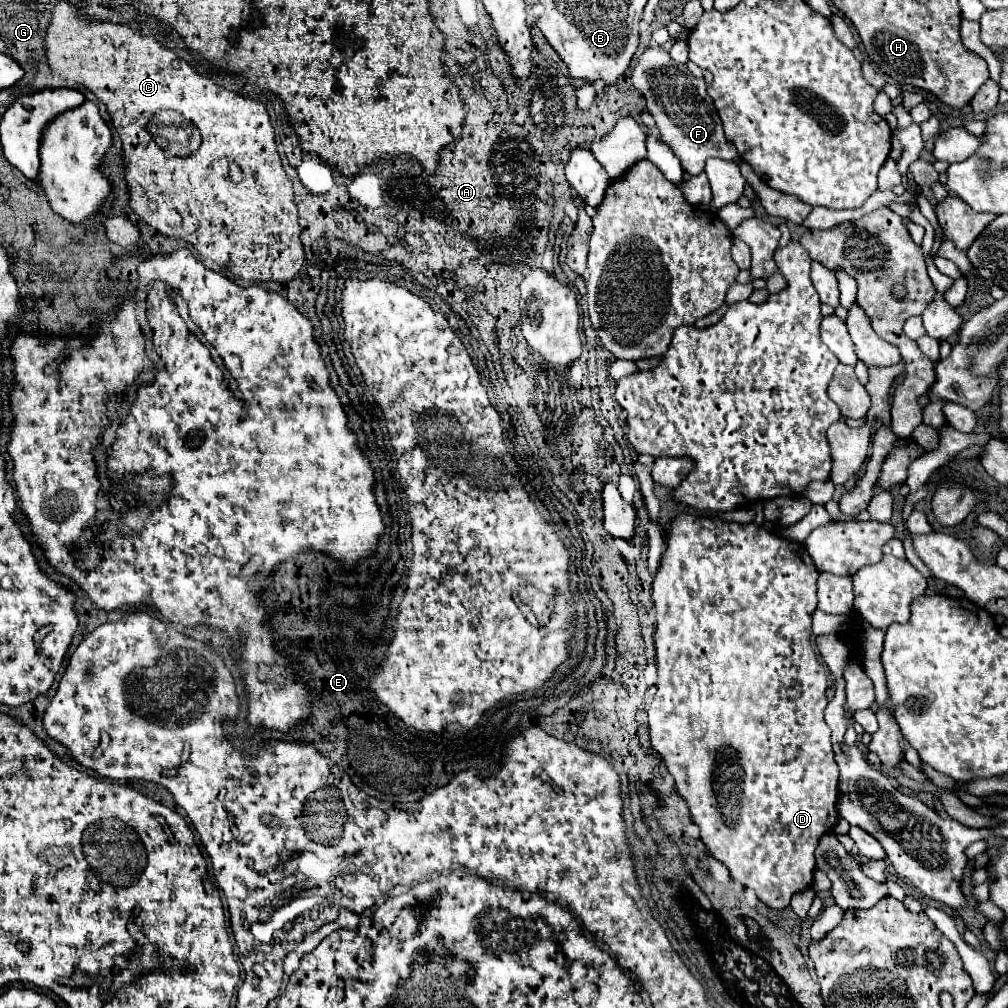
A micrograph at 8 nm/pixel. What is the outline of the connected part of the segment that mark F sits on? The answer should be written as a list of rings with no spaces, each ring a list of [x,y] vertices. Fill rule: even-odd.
[[[660,46],[648,48],[638,58],[638,64],[632,72],[632,84],[648,100],[646,108],[656,120],[660,138],[674,150],[686,172],[690,172],[692,176],[700,174],[710,156],[722,160],[736,160],[738,150],[724,136],[722,120],[716,112],[712,98],[706,92],[704,80],[694,78],[684,64],[676,64],[670,54],[664,52]]]

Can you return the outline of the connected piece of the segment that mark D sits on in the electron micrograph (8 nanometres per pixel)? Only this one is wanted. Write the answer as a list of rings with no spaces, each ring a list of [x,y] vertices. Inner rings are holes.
[[[678,514],[666,528],[666,550],[660,558],[660,568],[652,582],[652,602],[656,616],[656,666],[658,684],[656,696],[648,710],[650,740],[654,750],[666,762],[668,772],[676,780],[678,794],[688,802],[692,820],[700,826],[700,838],[710,850],[710,854],[724,862],[730,876],[742,886],[752,888],[756,896],[768,908],[786,908],[794,892],[812,886],[814,878],[814,850],[824,832],[834,828],[838,820],[836,796],[838,796],[838,764],[834,760],[834,750],[830,744],[830,728],[824,722],[826,698],[826,670],[818,662],[812,650],[812,614],[816,610],[816,578],[818,570],[808,556],[804,544],[782,538],[774,532],[756,526],[756,522],[724,522],[720,518],[704,518],[694,514]]]

